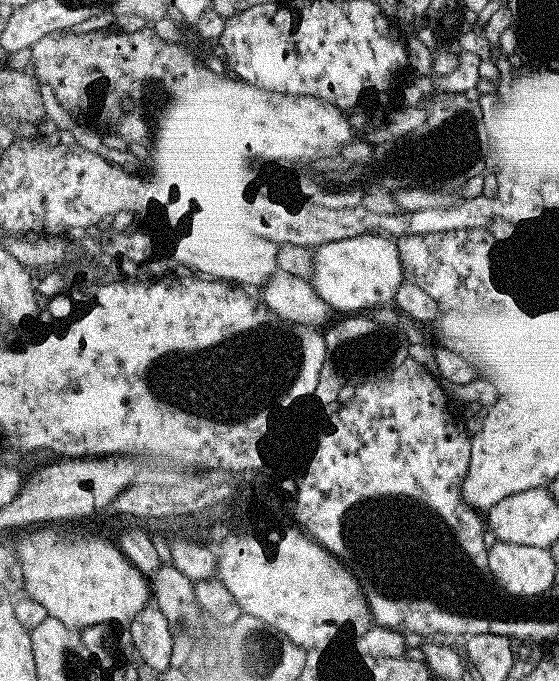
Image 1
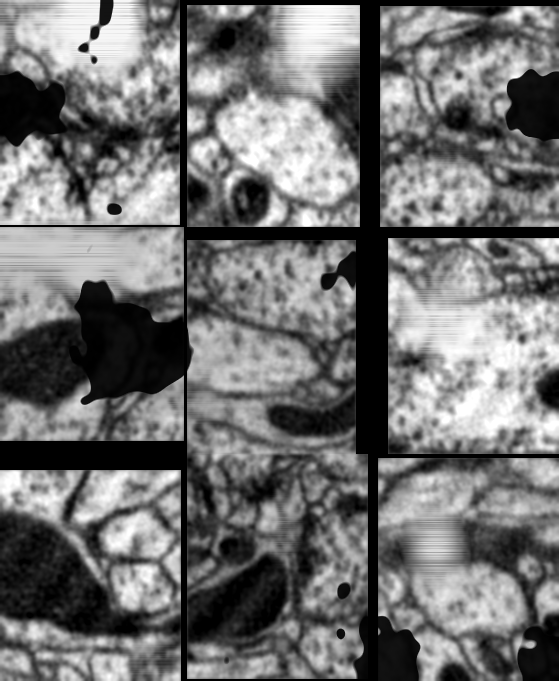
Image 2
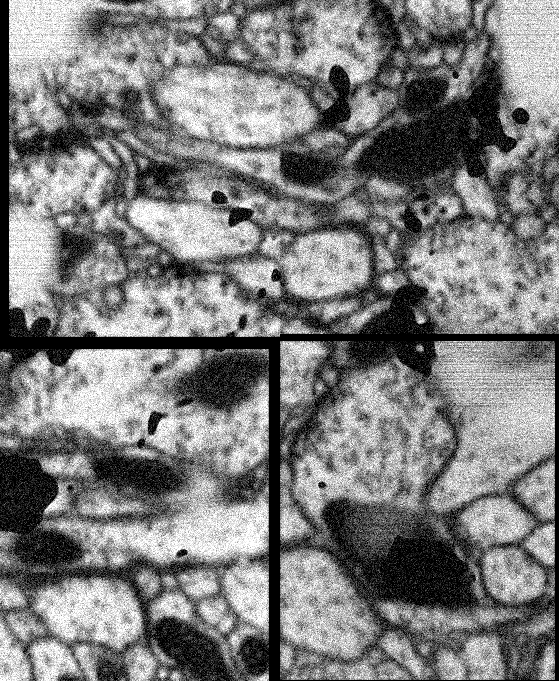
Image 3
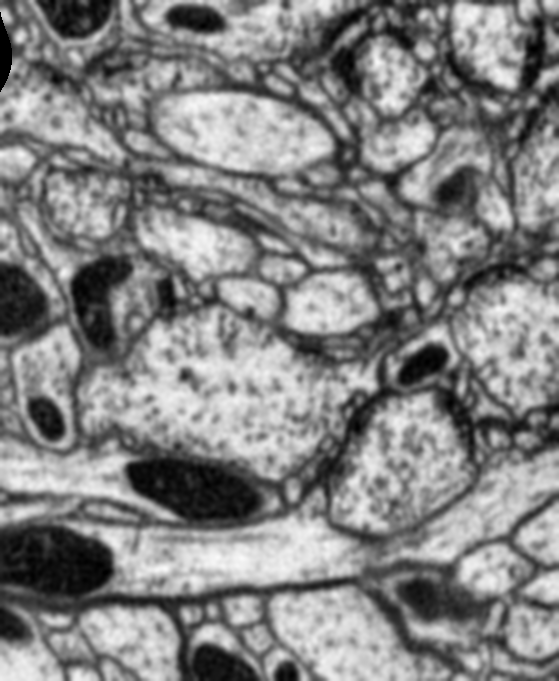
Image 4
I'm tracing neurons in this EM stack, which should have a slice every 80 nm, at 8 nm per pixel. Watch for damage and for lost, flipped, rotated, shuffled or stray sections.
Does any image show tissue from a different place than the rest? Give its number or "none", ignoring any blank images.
none

